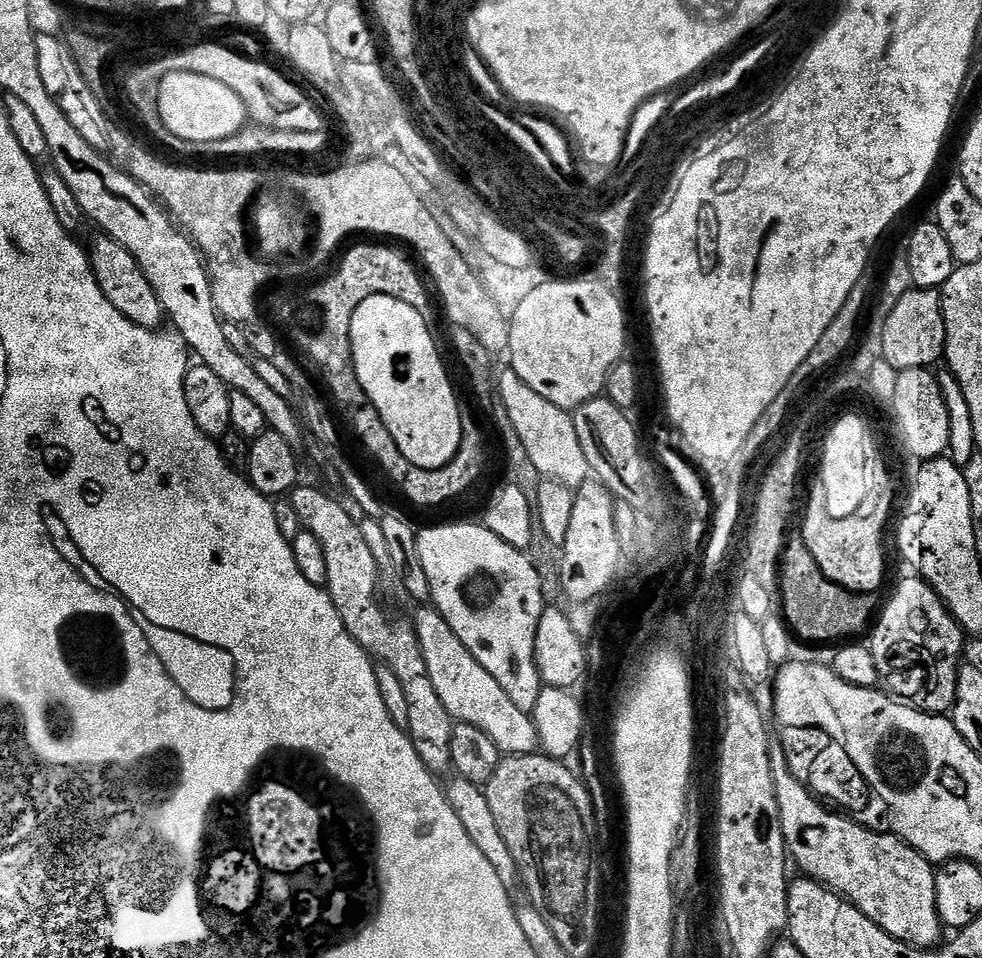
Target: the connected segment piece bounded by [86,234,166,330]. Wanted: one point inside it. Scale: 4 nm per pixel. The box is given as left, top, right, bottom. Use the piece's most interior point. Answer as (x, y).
(118, 275)

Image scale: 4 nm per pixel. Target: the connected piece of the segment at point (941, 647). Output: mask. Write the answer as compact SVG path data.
M911 579L904 580L897 586L896 593L889 598L885 608L883 605L871 629L873 632L870 647L874 666L878 666L883 691L895 696L898 700L911 704L913 708L921 708L923 712L948 714L954 708L956 679L962 665L960 655L964 652L966 633L959 622L948 612L948 607L940 601L939 594L925 580Z

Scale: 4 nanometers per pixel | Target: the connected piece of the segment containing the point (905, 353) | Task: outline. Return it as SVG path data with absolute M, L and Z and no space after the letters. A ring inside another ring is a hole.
M913 287L911 292L905 294L902 302L890 310L890 318L886 318L886 326L882 338L878 342L879 355L896 368L897 372L931 369L932 364L944 360L944 347L946 346L946 326L940 305L940 293L934 288Z

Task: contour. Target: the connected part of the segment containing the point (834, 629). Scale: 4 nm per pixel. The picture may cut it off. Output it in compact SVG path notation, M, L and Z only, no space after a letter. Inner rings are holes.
M789 535L785 539L784 550L780 554L778 604L784 607L782 615L799 639L801 636L804 640L843 641L859 637L856 635L864 627L867 629L877 615L876 599L871 592L851 592L849 588L826 578L818 562L814 562L814 554L810 554L804 545L803 535Z

